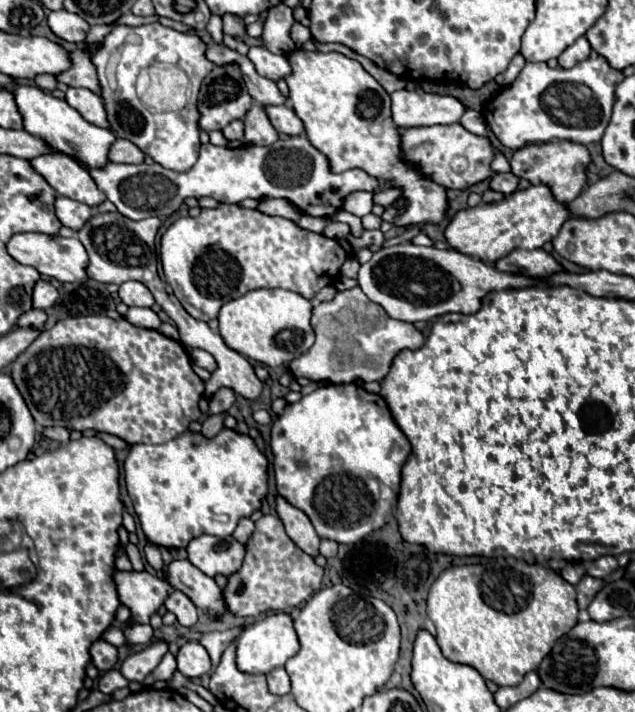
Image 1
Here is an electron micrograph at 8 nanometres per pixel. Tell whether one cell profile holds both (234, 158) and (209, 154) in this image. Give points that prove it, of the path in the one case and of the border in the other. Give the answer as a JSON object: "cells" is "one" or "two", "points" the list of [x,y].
{"cells":"one","points":[[222,156]]}

